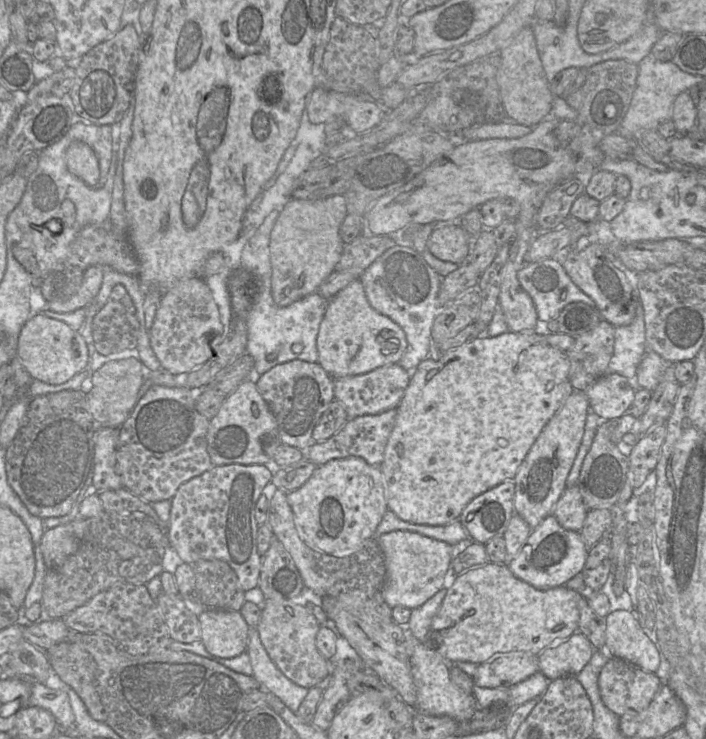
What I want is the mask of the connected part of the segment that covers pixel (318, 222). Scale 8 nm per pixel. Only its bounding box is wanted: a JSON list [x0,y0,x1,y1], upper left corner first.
[269,195,347,306]

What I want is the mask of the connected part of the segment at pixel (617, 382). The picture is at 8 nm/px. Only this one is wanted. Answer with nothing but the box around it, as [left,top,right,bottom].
[584,373,636,420]

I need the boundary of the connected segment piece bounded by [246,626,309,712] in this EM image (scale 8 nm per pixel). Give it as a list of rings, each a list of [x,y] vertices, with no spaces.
[[[249,626],[246,652],[250,657],[252,676],[261,684],[261,689],[272,693],[296,712],[309,689],[293,683],[277,668],[265,650],[256,627]]]

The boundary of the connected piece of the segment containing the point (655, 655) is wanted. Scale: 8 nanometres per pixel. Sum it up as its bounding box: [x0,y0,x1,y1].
[605,610,660,673]

